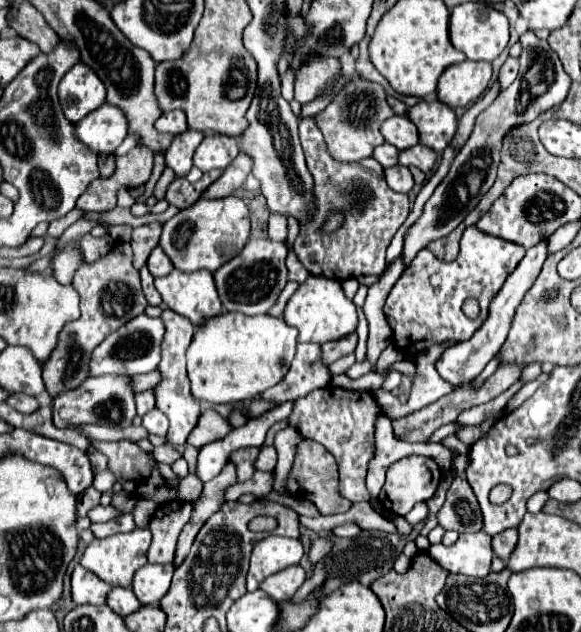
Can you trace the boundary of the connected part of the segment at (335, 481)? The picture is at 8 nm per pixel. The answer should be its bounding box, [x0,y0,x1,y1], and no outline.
[285,439,353,515]

